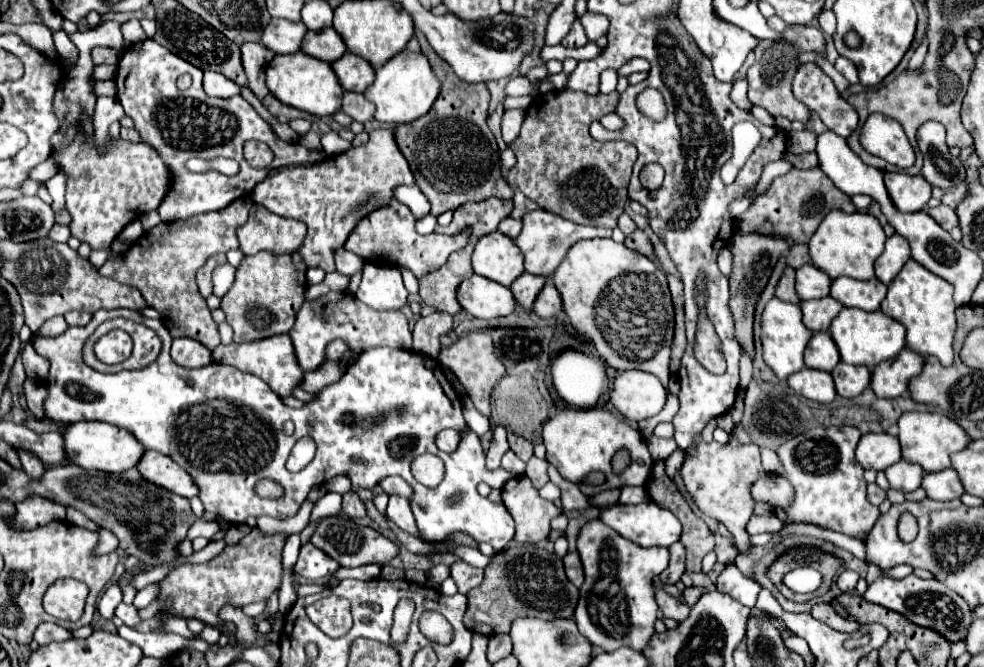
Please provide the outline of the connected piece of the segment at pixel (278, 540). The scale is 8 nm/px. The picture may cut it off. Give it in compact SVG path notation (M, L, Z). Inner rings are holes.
M252 528L252 532L244 536L238 544L232 544L232 546L228 544L218 556L214 556L206 564L180 562L178 566L174 566L168 572L168 576L158 582L160 584L158 600L170 600L168 614L176 614L184 618L198 618L204 624L220 628L232 644L236 626L232 622L220 620L218 610L228 602L236 606L244 606L256 600L264 600L274 590L280 588L284 542L286 542L284 534L262 536L258 530Z

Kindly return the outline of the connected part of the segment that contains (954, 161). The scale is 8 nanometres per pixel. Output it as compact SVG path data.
M928 120L918 128L918 148L924 154L922 176L928 184L948 190L956 182L966 180L966 170L958 158L952 158L946 146L946 130L940 122Z

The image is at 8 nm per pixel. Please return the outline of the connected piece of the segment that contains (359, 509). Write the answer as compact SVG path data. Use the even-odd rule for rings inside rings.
M346 492L344 500L342 500L342 512L350 518L364 518L366 516L366 508L364 502L358 498L356 492Z

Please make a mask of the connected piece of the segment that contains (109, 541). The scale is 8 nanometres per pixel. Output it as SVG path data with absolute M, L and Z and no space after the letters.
M98 528L98 544L96 548L92 550L92 556L98 558L98 556L104 556L104 554L110 554L118 548L118 538L110 532L110 530L104 530L104 528Z

